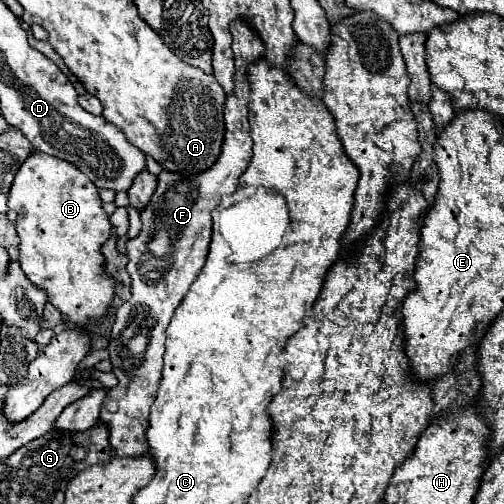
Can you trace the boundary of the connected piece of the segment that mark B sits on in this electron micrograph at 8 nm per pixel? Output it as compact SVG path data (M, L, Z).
M33 152L15 176L9 208L19 214L19 264L25 276L47 292L47 302L61 312L65 324L83 328L91 320L103 320L115 298L115 282L105 274L101 254L101 246L111 238L111 222L93 182L73 164Z

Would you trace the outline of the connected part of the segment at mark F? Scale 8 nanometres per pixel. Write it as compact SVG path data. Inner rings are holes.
M235 20L231 26L231 36L233 36L233 56L235 56L235 80L233 80L233 92L227 94L225 100L225 140L223 140L223 152L217 160L217 164L209 170L205 170L203 174L197 176L183 176L183 174L173 174L173 172L161 172L159 174L159 186L149 202L149 206L141 212L141 220L143 220L143 230L141 236L135 240L127 242L127 256L129 256L129 264L127 264L127 272L133 280L133 296L117 310L117 318L113 324L113 334L111 334L111 344L109 344L109 354L111 354L111 362L113 362L113 374L117 376L119 384L115 388L111 388L103 400L103 408L101 408L101 416L99 420L109 428L109 442L115 448L117 456L139 456L145 454L149 450L149 444L145 440L145 430L149 428L149 408L151 402L157 396L157 388L159 388L159 380L161 380L161 358L165 352L165 330L173 318L175 308L181 304L181 300L185 298L189 286L193 284L193 280L197 278L197 274L201 272L205 258L207 258L207 246L211 242L211 216L209 212L217 206L217 198L223 194L233 194L237 190L239 184L239 176L247 170L247 164L251 160L251 136L249 136L249 120L247 120L247 104L249 104L249 84L245 80L247 76L247 66L249 62L261 58L265 54L265 46L263 40L259 38L259 34L251 28L249 22L245 20ZM111 404L115 404L115 412L109 412L107 408L111 408Z

